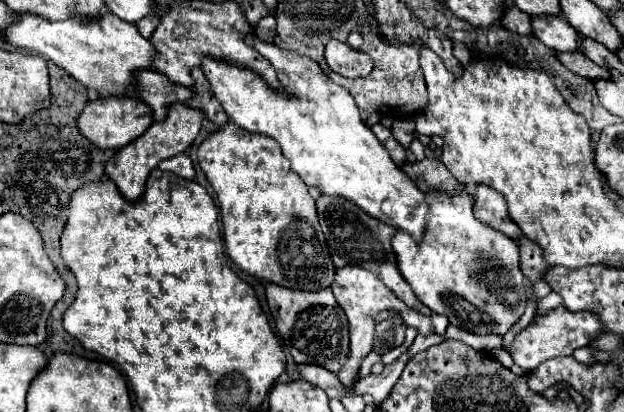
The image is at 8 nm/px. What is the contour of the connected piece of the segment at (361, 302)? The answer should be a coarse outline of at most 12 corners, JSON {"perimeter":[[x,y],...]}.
{"perimeter":[[336,270],[332,292],[350,322],[350,354],[338,378],[352,386],[372,350],[374,316],[404,304],[378,276]]}

